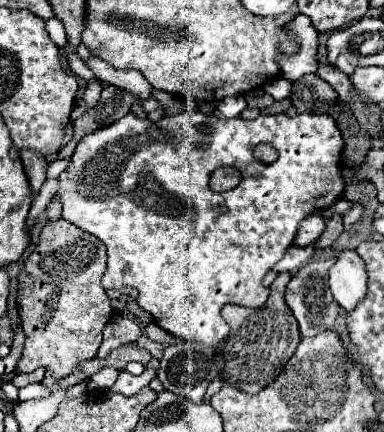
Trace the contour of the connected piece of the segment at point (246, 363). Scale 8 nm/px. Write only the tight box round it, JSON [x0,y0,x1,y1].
[216,271,300,393]

